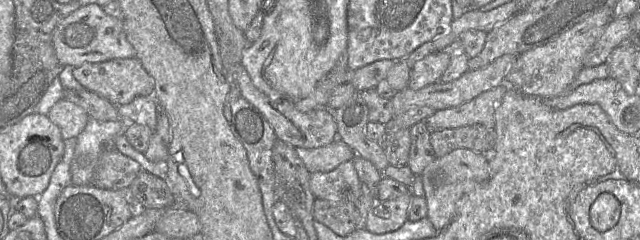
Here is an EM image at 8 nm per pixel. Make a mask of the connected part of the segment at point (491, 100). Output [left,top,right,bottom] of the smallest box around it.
[425,84,508,131]

